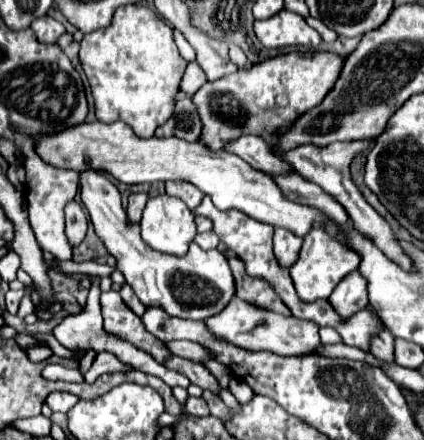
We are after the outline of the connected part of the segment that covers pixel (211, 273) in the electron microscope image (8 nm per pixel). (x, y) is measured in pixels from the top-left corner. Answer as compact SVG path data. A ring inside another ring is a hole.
M85 169L79 179L81 201L89 211L95 233L105 243L107 251L117 259L117 269L123 271L125 281L133 287L143 305L161 307L173 317L201 321L209 315L215 315L231 301L235 295L235 277L223 253L217 249L203 251L197 243L191 243L183 257L155 251L143 241L139 225L127 225L127 215L121 207L121 193L109 175L103 175L95 169Z

